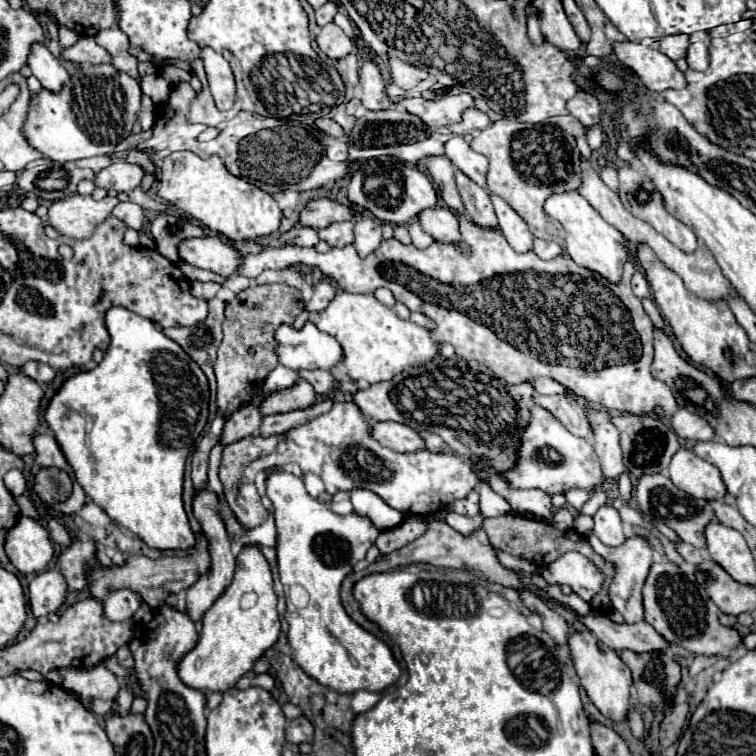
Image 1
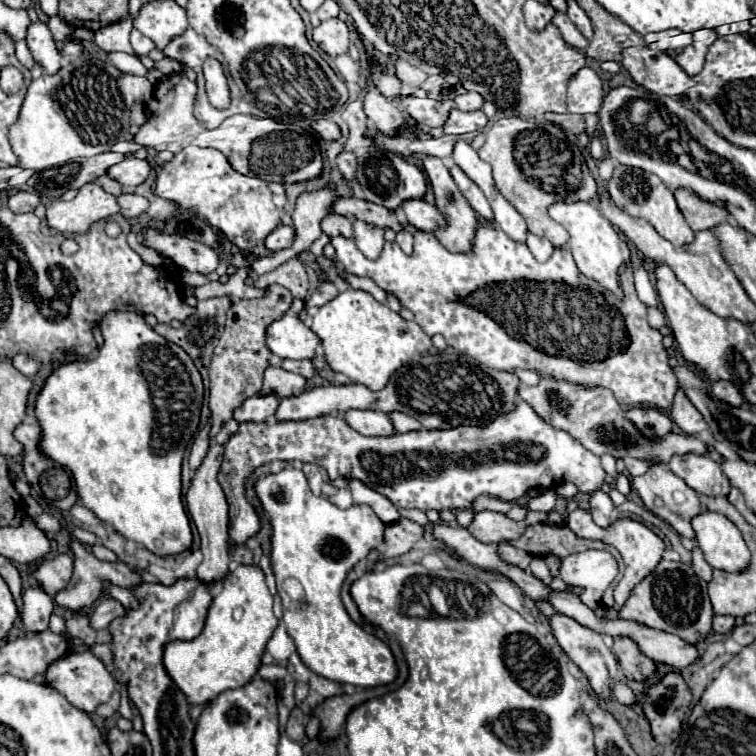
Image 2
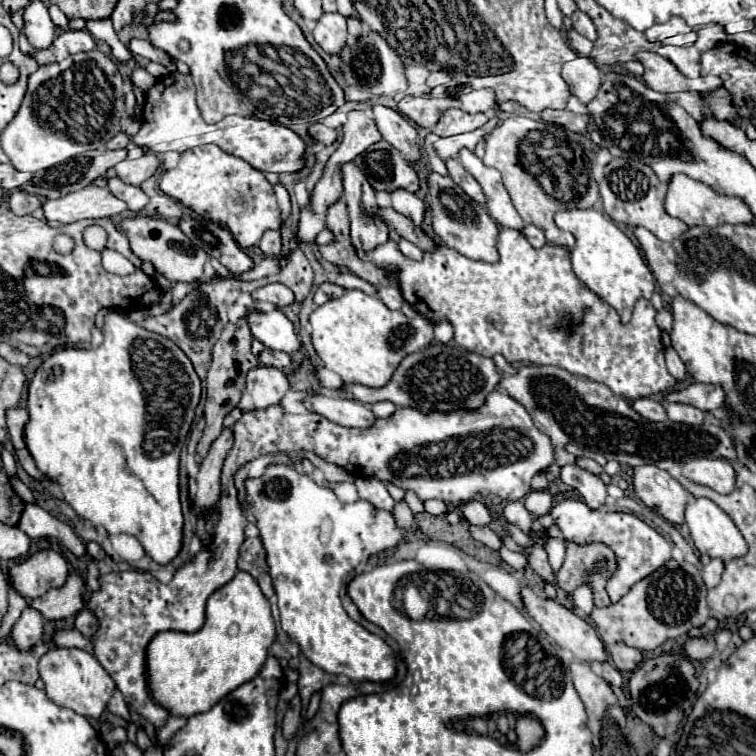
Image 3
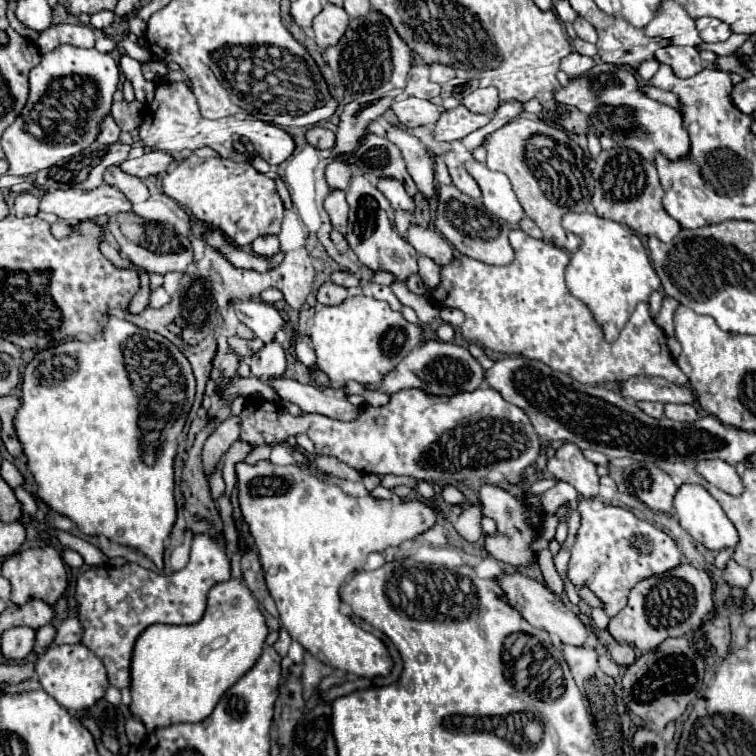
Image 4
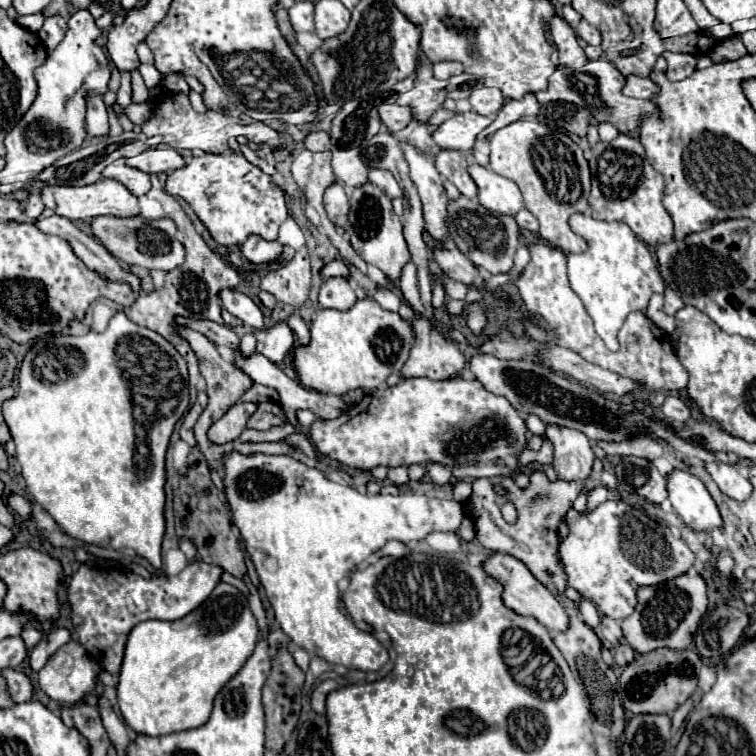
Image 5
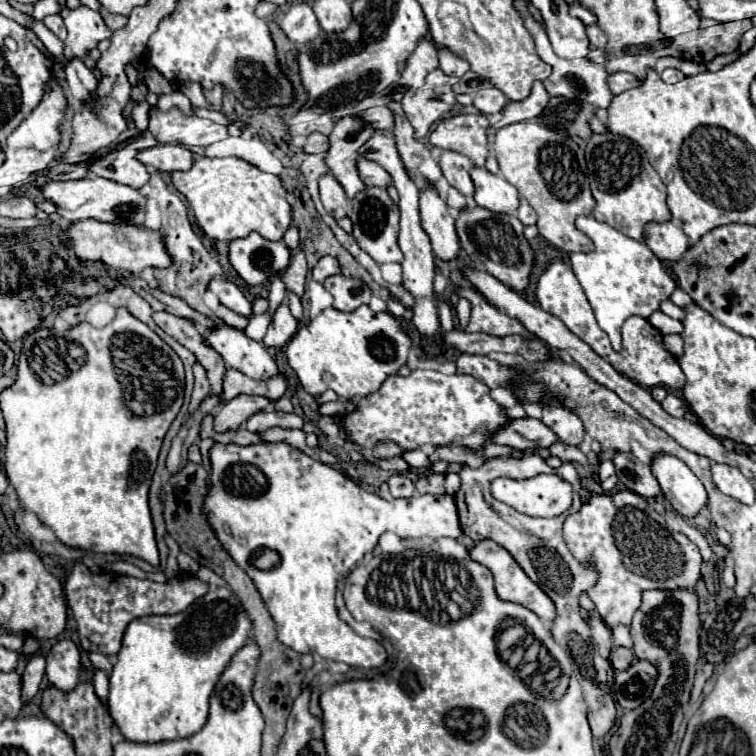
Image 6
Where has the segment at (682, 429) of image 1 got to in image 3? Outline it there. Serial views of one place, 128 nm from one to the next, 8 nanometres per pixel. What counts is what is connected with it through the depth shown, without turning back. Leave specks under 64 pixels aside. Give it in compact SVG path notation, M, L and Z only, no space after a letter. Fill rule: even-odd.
M670 346L666 348L666 367L669 373L677 379L677 382L682 382L686 377L686 366L680 356L676 354L676 350ZM668 402L664 404L666 414L670 420L680 422L680 424L688 424L688 426L700 426L706 418L706 414L698 408L694 408L692 404L682 404L682 402Z

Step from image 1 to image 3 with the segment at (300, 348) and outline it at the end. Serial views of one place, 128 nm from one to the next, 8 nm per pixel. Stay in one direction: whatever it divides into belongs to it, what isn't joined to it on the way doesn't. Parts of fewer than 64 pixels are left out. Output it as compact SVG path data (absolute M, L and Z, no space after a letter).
M280 310L248 314L248 324L254 338L260 340L266 348L294 354L302 346L300 338L296 336L294 324Z

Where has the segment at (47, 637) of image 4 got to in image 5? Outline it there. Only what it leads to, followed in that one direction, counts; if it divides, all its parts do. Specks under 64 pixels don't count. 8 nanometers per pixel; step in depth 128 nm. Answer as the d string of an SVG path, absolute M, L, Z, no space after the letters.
M28 626L28 628L24 628L22 638L24 638L24 642L26 642L26 646L28 646L28 648L34 648L34 646L40 642L42 632L40 632L38 628L34 628L34 626Z

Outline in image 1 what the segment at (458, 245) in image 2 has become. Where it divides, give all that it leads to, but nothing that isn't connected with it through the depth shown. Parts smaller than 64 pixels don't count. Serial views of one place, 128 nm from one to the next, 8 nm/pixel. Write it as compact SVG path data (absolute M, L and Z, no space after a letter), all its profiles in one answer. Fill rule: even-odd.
M428 156L428 158L424 158L424 164L426 164L434 184L438 184L438 190L440 190L444 202L448 204L448 208L452 208L456 214L464 214L464 206L462 206L462 200L456 190L456 182L454 182L452 162L446 156ZM414 219L408 227L412 244L418 249L430 246L434 242L432 236L426 233L417 219Z

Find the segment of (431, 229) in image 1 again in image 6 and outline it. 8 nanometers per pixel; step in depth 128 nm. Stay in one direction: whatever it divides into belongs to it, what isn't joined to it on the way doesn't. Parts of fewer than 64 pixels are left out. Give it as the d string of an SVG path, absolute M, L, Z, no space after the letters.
M360 158L360 164L358 164L358 170L360 170L360 178L366 186L380 186L380 188L388 188L392 184L392 178L390 174L378 166L376 162L370 162L370 160L364 160Z

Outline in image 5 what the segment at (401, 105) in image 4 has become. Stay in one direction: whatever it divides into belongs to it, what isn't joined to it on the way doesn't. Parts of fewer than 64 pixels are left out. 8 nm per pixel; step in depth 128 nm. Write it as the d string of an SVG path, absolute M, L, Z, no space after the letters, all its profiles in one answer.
M382 104L380 106L380 120L386 128L392 128L392 132L398 132L406 128L412 122L414 114L410 106L400 106L400 104Z

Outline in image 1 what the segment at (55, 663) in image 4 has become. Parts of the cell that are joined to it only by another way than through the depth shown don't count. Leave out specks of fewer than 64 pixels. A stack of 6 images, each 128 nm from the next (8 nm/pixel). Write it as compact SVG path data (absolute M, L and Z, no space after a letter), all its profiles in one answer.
M104 664L94 668L62 668L60 676L64 678L62 686L80 702L90 698L116 700L118 696L118 678Z

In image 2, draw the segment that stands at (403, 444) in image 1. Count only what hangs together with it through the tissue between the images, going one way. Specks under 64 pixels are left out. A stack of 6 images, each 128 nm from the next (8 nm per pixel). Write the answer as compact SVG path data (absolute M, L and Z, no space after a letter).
M352 410L352 412L346 412L344 418L362 436L392 436L392 434L396 434L392 420L384 412Z

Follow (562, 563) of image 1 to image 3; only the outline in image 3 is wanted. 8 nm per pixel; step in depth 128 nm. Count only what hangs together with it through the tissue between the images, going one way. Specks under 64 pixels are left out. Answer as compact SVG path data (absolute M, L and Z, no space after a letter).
M582 582L574 592L574 604L584 612L584 614L590 614L592 608L594 608L594 596L592 596L592 588L588 582Z

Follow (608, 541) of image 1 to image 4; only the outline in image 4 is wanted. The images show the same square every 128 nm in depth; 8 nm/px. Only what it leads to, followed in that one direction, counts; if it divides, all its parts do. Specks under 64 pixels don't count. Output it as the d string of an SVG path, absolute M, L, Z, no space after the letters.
M564 444L554 458L549 458L546 469L556 480L572 484L580 496L592 500L598 496L598 480L596 466L586 460L574 444Z

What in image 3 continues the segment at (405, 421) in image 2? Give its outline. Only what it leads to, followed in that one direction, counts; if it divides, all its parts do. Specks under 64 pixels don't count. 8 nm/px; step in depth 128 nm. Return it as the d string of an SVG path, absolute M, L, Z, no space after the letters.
M384 402L384 404L372 404L370 408L372 408L376 418L390 418L396 412L396 406L388 404L388 402Z

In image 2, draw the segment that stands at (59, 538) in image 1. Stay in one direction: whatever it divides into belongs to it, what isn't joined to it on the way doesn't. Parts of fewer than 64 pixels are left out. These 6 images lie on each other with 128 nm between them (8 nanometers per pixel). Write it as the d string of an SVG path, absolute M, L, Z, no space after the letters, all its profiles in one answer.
M72 540L70 548L74 552L74 574L72 574L72 580L70 580L68 588L54 596L58 606L64 606L64 608L74 610L74 612L90 608L96 600L102 598L104 582L110 582L110 584L122 586L122 588L136 588L136 586L142 584L142 576L140 576L140 572L136 568L132 568L132 566L128 566L124 562L102 562L90 550L86 550L78 540Z

